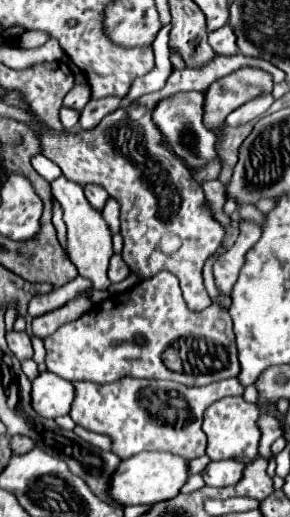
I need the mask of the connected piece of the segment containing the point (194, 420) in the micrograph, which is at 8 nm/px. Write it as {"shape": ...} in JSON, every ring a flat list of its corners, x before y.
{"shape":[[124,378,110,384,74,382,76,398,70,410,72,420,96,434,110,436,112,448,120,460,144,450,162,450,178,454,186,460,206,454,206,434,202,432,204,410,226,396,242,396,244,386,232,380,220,380,216,384,192,388,168,380,136,380]]}

